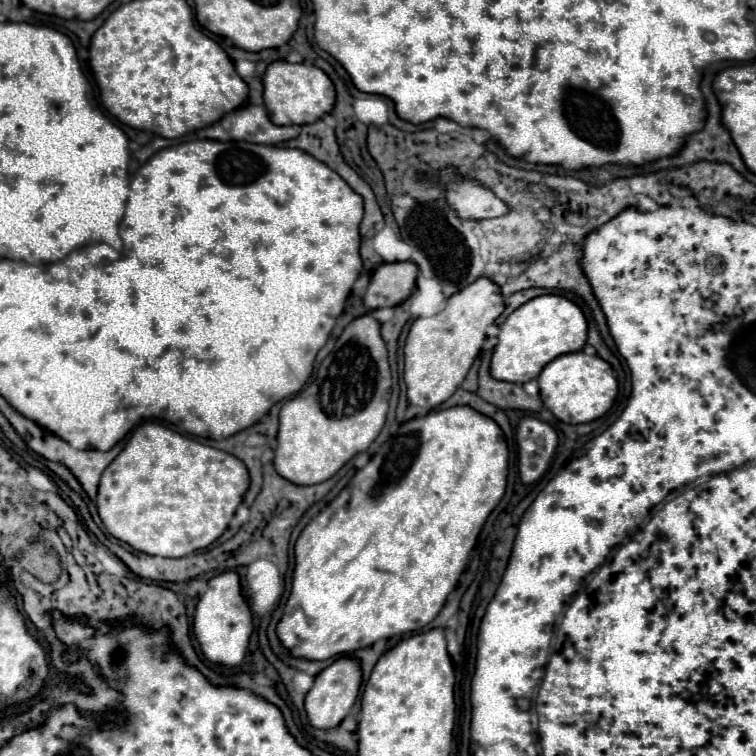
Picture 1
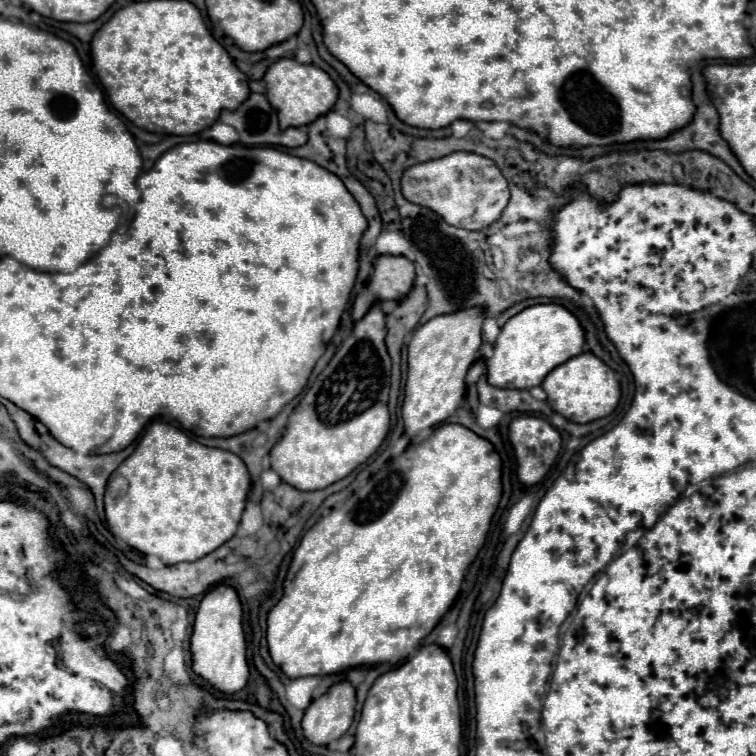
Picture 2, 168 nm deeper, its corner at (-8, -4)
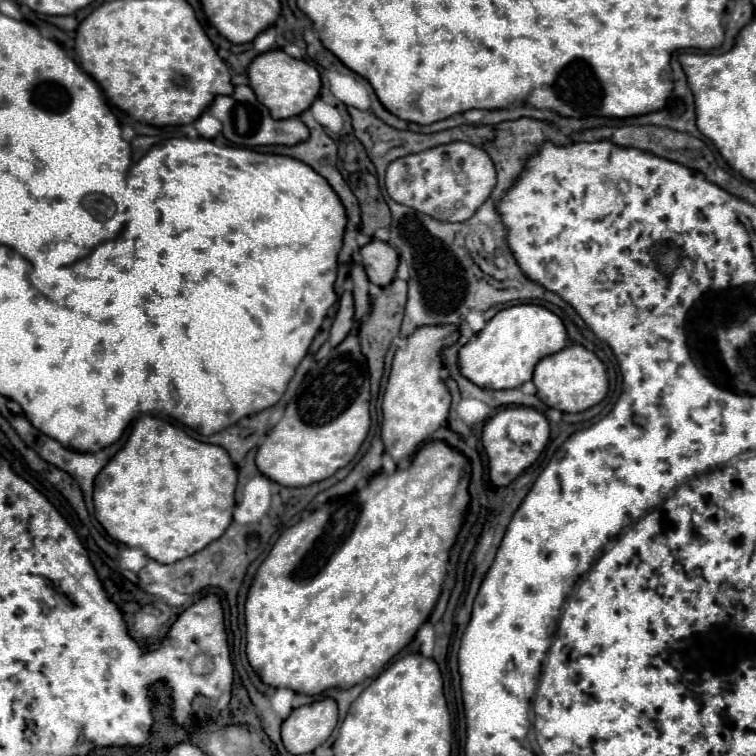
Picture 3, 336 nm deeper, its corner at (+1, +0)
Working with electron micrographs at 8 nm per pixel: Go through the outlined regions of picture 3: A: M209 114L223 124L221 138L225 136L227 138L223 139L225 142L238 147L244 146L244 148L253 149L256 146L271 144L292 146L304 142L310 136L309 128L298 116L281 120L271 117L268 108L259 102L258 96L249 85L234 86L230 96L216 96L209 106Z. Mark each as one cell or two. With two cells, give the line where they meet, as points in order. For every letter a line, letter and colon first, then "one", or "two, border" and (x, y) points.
A: one

